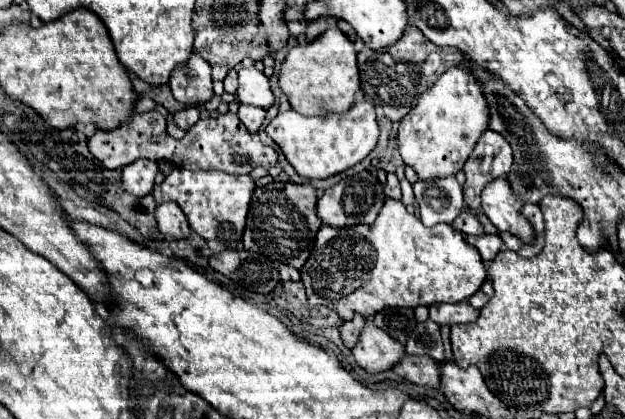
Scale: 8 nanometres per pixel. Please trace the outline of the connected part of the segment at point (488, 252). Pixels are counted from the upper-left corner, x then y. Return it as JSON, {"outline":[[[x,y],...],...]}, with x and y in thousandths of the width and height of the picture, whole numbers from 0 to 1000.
{"outline":[[[770,558],[770,563],[747,563],[747,578],[760,587],[773,616],[773,625],[782,625],[792,616],[792,606],[802,597],[802,568],[795,558]]]}

